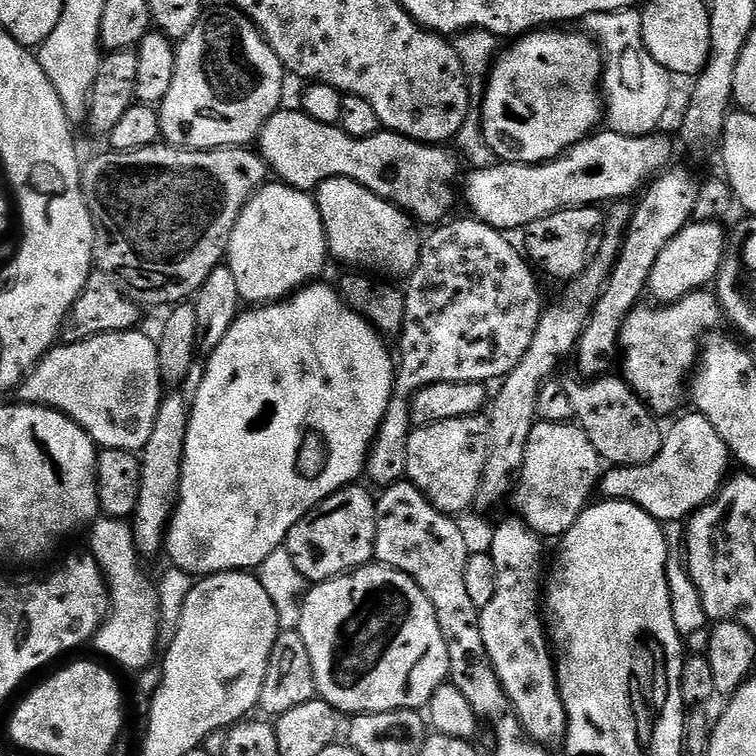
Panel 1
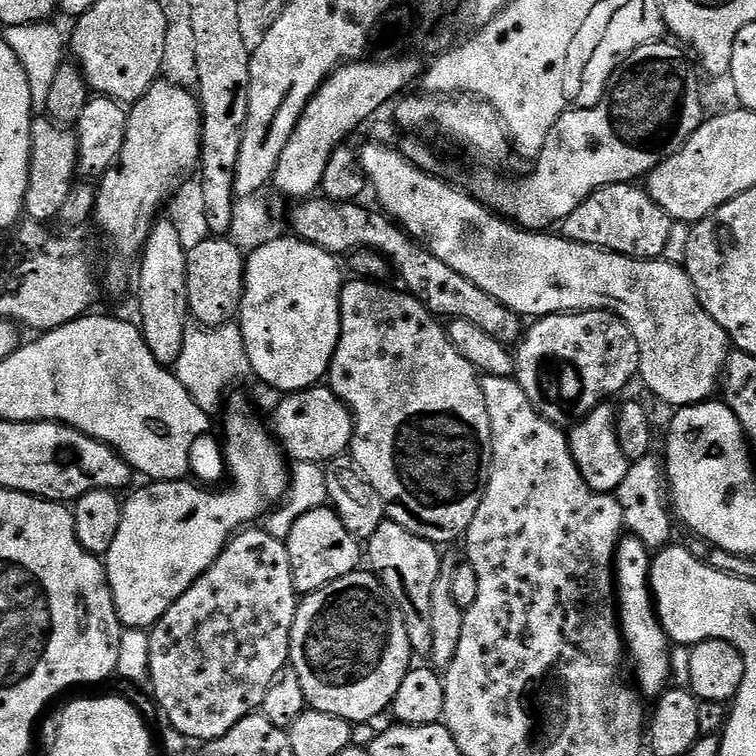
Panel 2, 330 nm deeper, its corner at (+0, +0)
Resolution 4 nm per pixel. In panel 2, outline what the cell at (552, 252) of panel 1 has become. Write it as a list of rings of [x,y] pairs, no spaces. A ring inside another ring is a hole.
[[[635,183],[611,184],[590,194],[590,198],[586,198],[586,202],[582,202],[574,214],[563,220],[564,239],[635,260],[661,259],[674,221],[668,217],[666,210],[662,210],[662,206],[658,206],[658,202],[654,202],[654,198],[650,198],[648,191],[636,187],[640,186]]]

